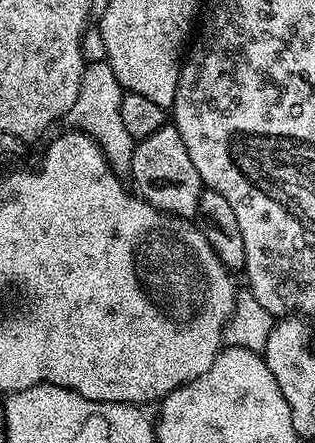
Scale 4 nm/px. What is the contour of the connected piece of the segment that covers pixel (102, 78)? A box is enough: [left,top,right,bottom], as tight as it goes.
[66,60,137,176]

